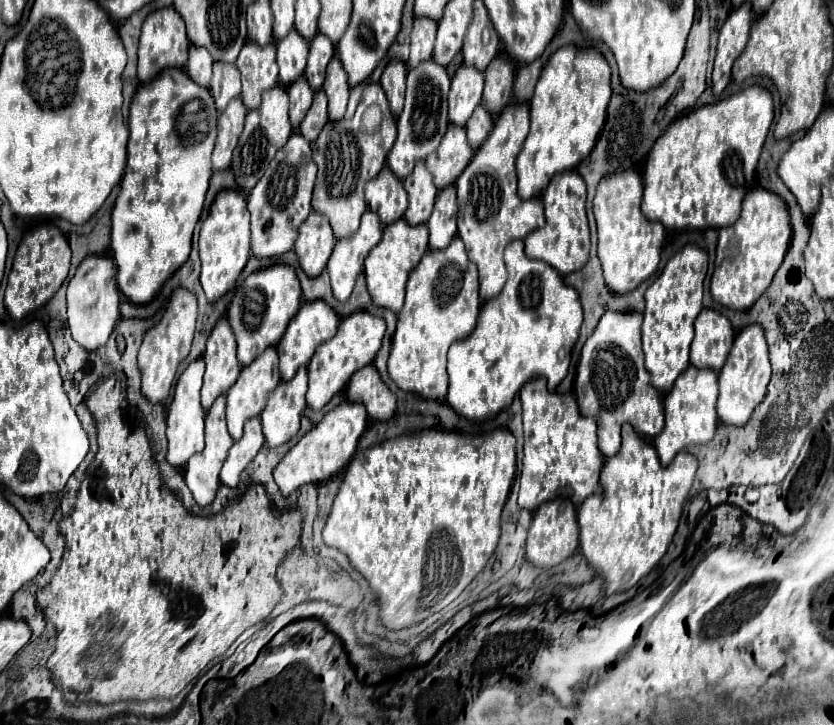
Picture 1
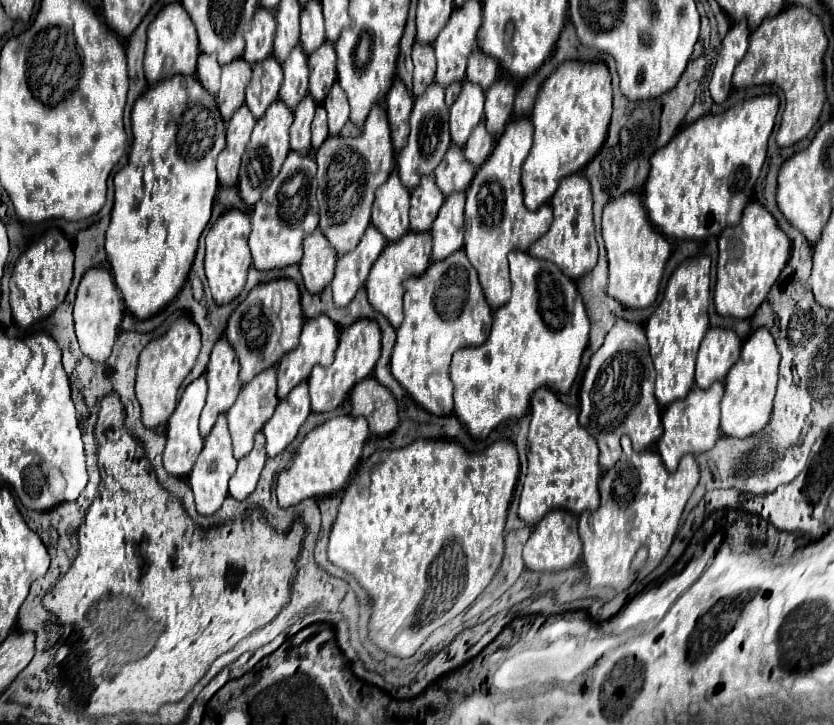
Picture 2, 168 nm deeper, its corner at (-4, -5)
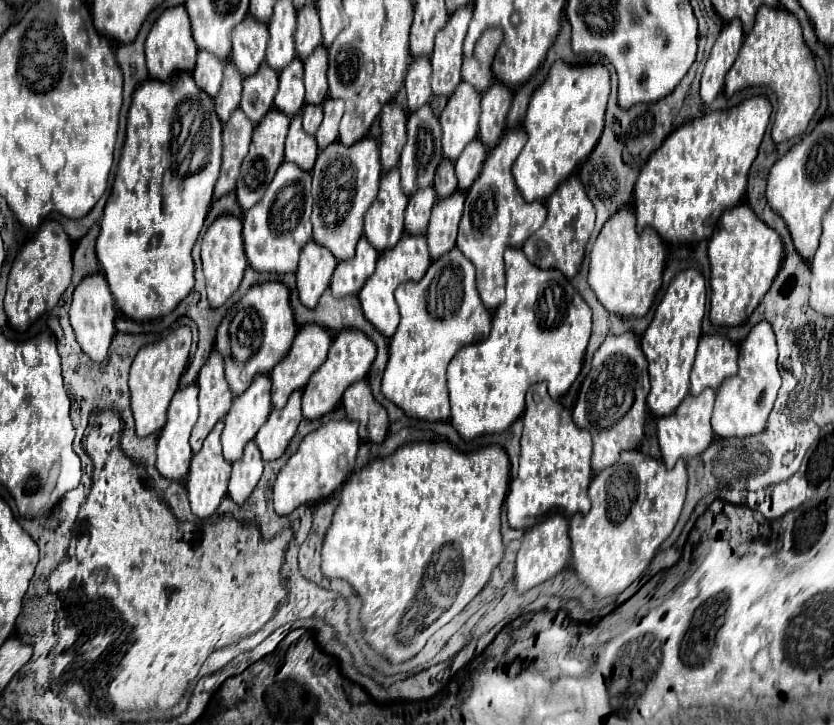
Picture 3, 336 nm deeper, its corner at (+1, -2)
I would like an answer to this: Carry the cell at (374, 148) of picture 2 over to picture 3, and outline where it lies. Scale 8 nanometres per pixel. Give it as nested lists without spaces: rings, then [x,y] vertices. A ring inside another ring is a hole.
[[[363,137],[353,145],[343,145],[335,141],[319,151],[315,167],[313,167],[313,241],[325,245],[339,261],[353,257],[355,245],[363,235],[363,215],[377,197],[379,179],[381,179],[381,161],[379,161],[379,141],[373,137]]]

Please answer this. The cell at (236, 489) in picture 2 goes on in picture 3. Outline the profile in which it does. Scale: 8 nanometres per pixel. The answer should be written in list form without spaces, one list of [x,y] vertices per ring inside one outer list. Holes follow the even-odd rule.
[[[249,441],[243,449],[243,457],[233,463],[231,479],[229,479],[229,497],[237,505],[243,505],[245,499],[255,489],[261,473],[263,473],[261,453],[259,453],[257,445],[253,441]]]

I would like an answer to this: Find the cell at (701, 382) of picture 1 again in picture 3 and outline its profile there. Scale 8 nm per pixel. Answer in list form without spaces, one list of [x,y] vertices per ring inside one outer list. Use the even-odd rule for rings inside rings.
[[[705,389],[699,397],[693,397],[691,393],[681,401],[681,405],[665,417],[657,419],[657,441],[663,455],[663,463],[673,469],[677,459],[687,459],[703,453],[709,443],[713,441],[713,429],[711,429],[711,413],[715,403],[715,389]]]

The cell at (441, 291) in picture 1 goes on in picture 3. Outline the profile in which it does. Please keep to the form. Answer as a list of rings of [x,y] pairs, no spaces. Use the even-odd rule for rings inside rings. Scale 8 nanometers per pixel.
[[[455,247],[449,253],[441,255],[431,263],[425,277],[417,283],[409,281],[397,287],[395,299],[401,311],[401,323],[389,345],[389,361],[383,375],[381,391],[387,399],[391,399],[397,407],[401,407],[409,417],[425,419],[425,421],[447,421],[449,419],[449,393],[445,369],[459,347],[477,343],[479,339],[489,337],[491,331],[491,313],[485,309],[479,299],[475,287],[475,269],[473,263]]]

